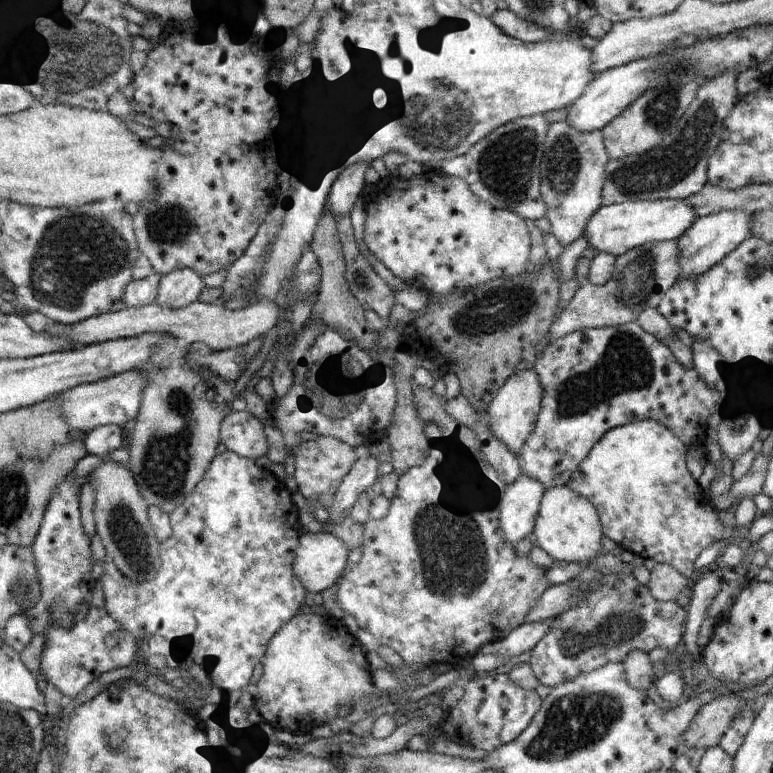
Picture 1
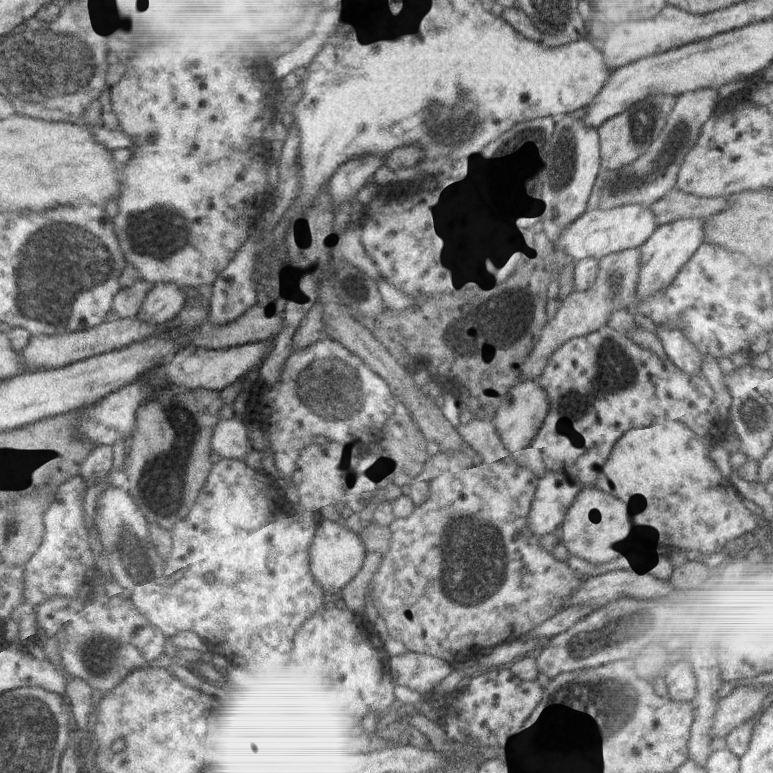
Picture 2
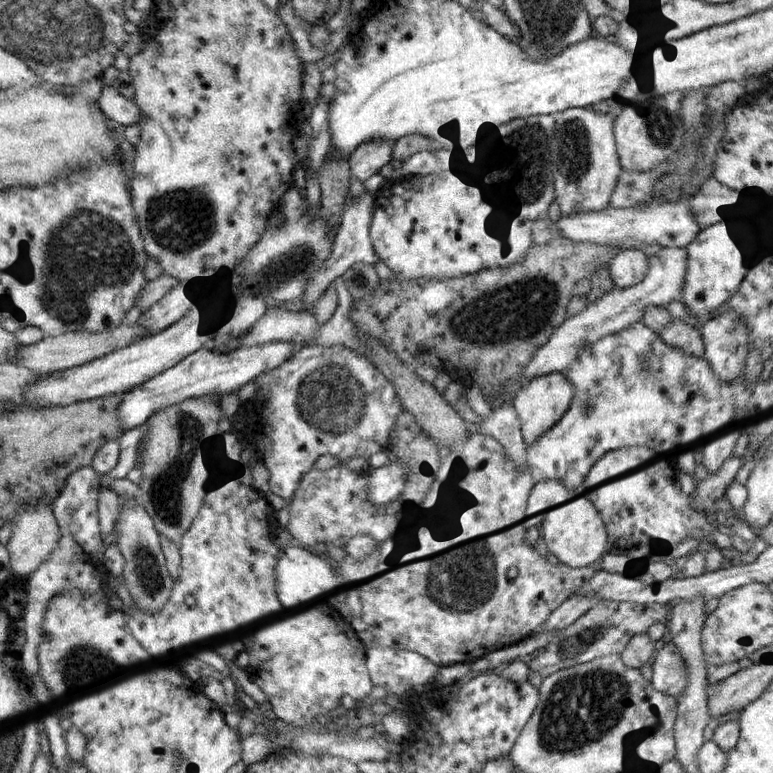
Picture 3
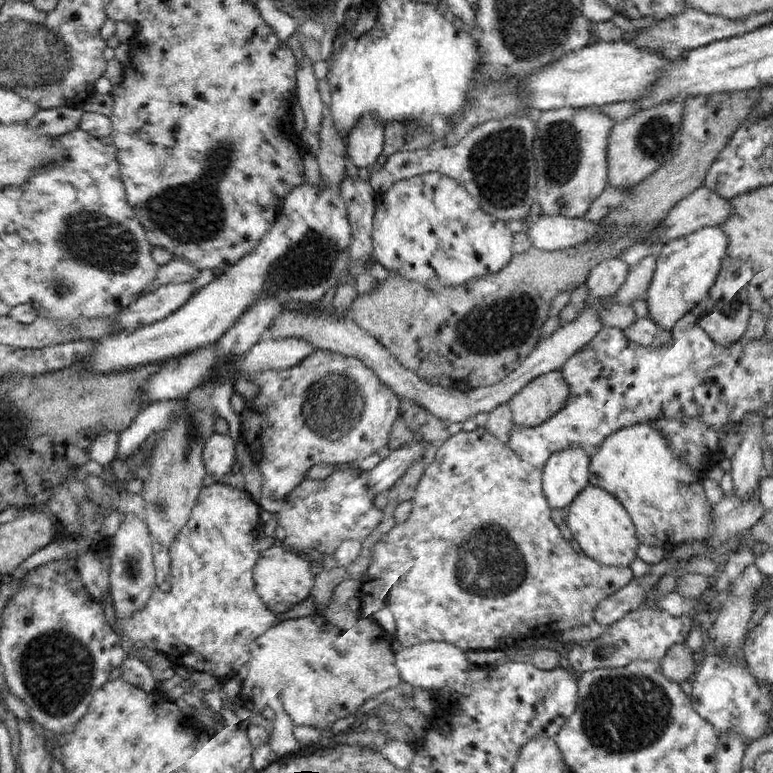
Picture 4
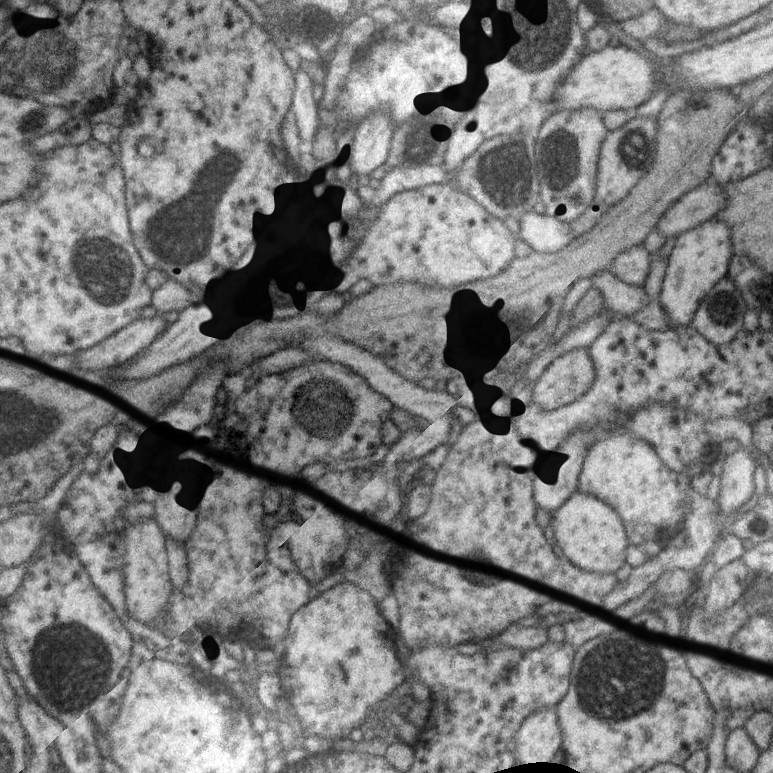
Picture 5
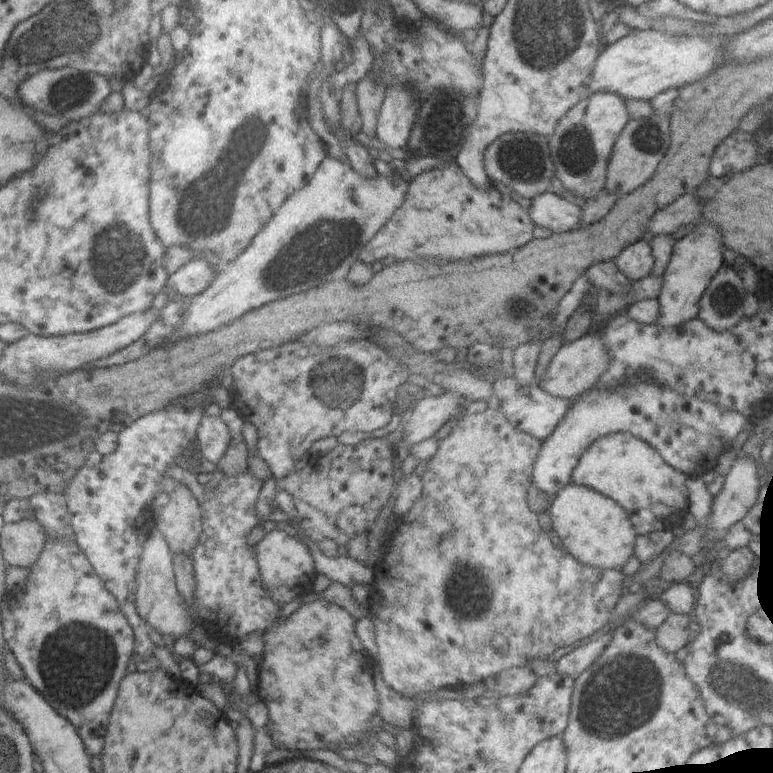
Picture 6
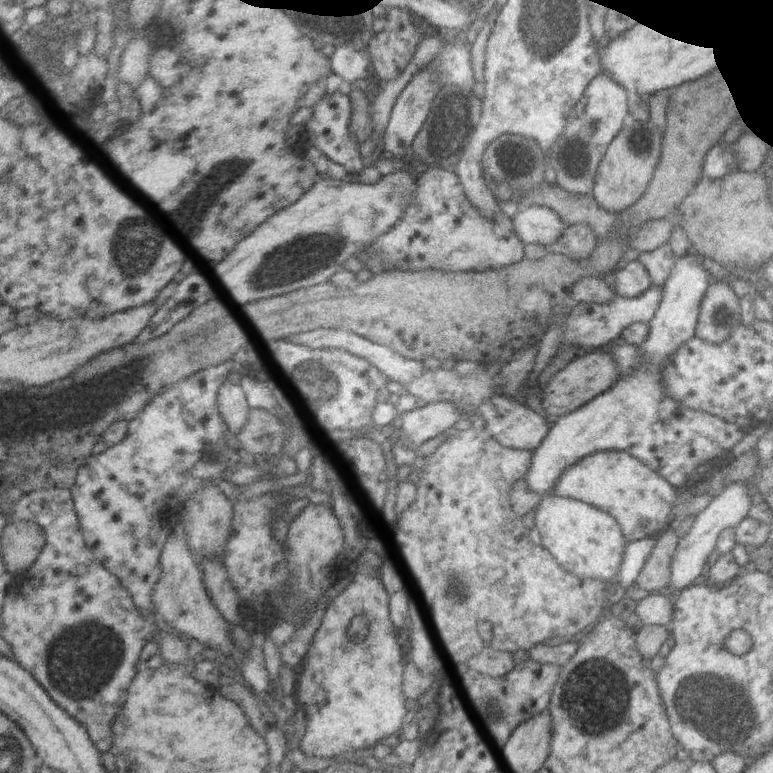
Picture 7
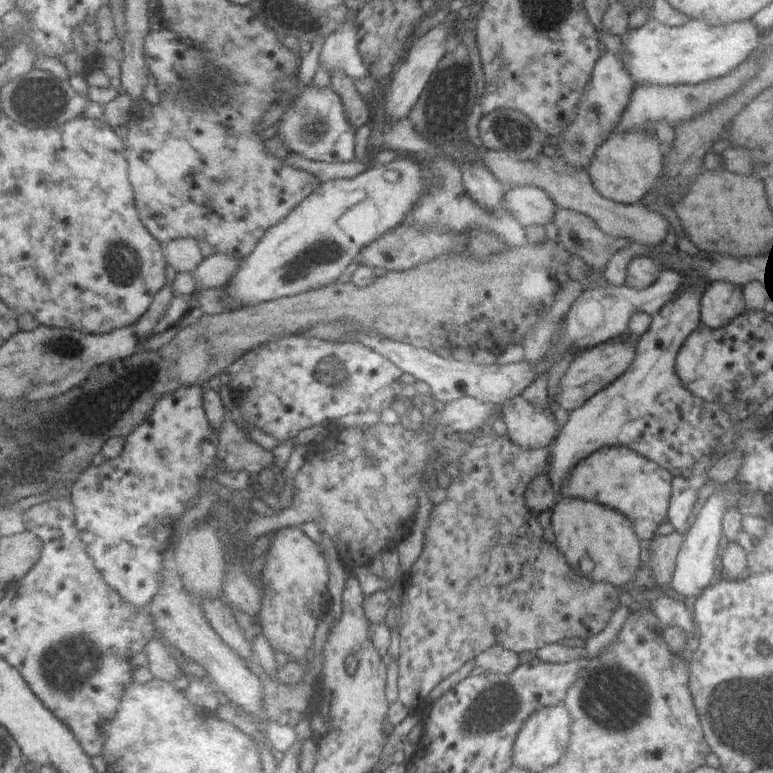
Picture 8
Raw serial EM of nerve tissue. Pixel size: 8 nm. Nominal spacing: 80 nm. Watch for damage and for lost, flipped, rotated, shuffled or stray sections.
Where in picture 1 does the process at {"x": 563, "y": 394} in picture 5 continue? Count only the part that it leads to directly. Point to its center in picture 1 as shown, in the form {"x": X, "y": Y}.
{"x": 513, "y": 416}

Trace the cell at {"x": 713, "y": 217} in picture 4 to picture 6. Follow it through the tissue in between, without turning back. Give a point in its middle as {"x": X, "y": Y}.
{"x": 686, "y": 209}

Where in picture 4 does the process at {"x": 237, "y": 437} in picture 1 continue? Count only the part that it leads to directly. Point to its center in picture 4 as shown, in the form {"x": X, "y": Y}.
{"x": 220, "y": 454}

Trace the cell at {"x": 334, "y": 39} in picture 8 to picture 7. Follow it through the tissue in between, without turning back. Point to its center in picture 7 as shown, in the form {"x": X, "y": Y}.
{"x": 351, "y": 64}

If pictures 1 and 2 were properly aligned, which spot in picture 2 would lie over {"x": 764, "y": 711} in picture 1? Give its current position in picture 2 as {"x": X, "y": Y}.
{"x": 770, "y": 709}

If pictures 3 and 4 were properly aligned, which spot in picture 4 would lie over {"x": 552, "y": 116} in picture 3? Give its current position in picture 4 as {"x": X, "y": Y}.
{"x": 533, "y": 119}

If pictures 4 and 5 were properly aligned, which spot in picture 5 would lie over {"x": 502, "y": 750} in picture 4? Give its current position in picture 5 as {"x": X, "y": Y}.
{"x": 494, "y": 741}

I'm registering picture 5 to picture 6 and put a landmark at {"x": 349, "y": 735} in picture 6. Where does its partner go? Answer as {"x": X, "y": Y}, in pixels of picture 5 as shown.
{"x": 372, "y": 719}

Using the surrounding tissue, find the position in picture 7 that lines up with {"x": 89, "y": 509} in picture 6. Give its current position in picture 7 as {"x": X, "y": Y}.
{"x": 94, "y": 503}

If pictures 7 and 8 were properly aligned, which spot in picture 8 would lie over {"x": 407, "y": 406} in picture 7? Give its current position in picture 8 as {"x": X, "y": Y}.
{"x": 427, "y": 403}

